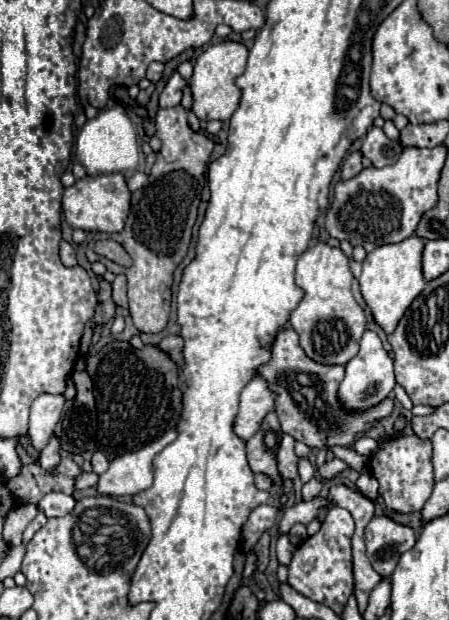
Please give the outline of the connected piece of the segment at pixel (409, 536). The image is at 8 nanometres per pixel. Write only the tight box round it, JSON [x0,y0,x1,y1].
[366,516,416,576]

